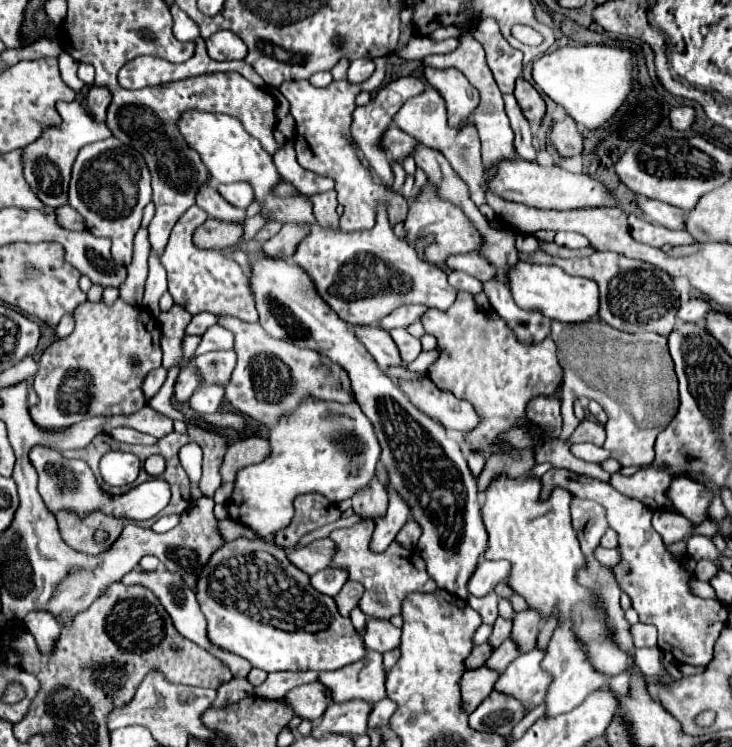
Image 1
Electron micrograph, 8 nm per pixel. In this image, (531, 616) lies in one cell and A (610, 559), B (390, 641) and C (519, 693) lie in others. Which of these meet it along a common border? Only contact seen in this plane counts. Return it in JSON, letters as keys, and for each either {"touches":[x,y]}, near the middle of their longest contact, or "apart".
{"A":"apart","B":"apart","C":{"touches":[528,651]}}

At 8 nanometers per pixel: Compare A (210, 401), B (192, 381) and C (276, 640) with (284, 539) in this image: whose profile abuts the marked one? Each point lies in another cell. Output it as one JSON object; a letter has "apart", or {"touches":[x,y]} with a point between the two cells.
{"A":"apart","B":"apart","C":{"touches":[279,545]}}

